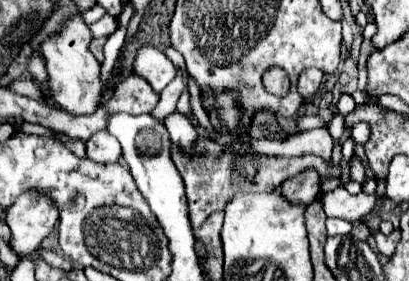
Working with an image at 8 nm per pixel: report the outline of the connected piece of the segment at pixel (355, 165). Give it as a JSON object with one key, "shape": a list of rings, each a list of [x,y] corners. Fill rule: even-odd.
{"shape":[[[354,154],[352,158],[350,158],[350,174],[348,174],[348,178],[350,180],[354,180],[354,182],[364,182],[364,178],[366,178],[366,166],[364,166],[364,162]]]}

